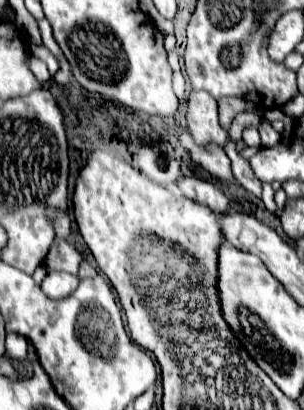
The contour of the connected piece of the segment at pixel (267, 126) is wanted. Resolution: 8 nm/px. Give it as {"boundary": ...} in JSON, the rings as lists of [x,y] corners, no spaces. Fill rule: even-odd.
{"boundary":[[[263,117],[261,125],[259,125],[259,133],[261,133],[261,145],[277,145],[279,143],[279,133],[271,127],[271,123]]]}

